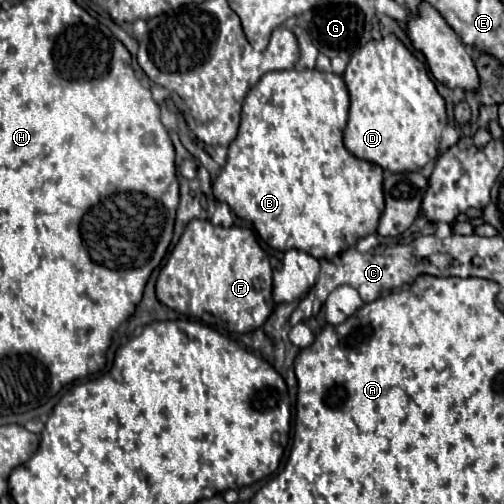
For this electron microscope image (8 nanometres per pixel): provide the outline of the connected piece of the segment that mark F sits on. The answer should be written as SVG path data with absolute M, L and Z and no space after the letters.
M194 219L182 233L178 247L160 269L158 299L170 309L194 317L210 327L220 325L230 333L250 333L262 327L276 303L272 299L270 259L246 227L216 227Z

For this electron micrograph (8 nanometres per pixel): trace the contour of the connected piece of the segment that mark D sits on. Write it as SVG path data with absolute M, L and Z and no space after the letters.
M386 35L380 41L370 41L364 47L356 49L342 79L350 93L350 115L344 129L344 145L352 155L394 173L420 171L430 159L436 157L442 129L448 123L446 105L436 91L426 65L396 35Z

